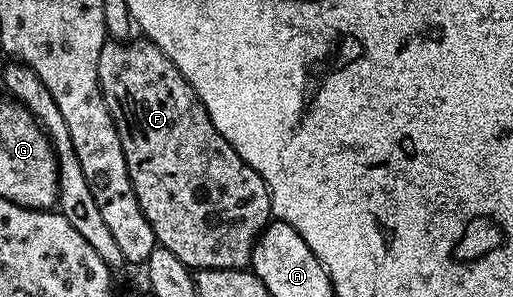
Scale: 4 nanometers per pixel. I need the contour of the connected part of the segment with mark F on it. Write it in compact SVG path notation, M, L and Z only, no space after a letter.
M144 36L128 41L106 40L99 52L99 84L115 120L123 156L135 188L139 208L155 232L158 246L179 256L190 270L243 270L249 266L253 245L271 221L269 189L265 182L231 148L215 128L195 88L155 43Z

